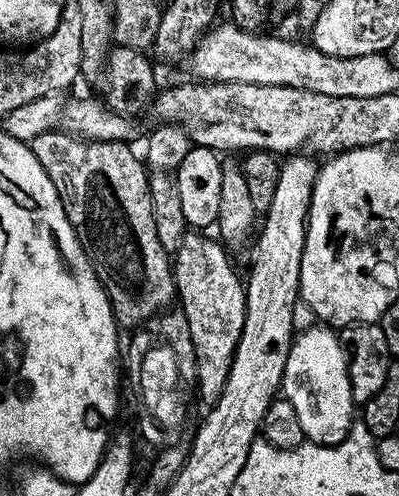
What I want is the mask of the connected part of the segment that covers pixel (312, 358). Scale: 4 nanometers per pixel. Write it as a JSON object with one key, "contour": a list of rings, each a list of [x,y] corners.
{"contour":[[[321,323],[314,326],[314,329],[305,329],[302,333],[300,330],[294,336],[293,346],[289,348],[287,363],[283,371],[281,389],[284,400],[289,401],[291,407],[295,407],[295,415],[299,415],[299,424],[303,427],[306,442],[314,445],[338,445],[349,434],[349,428],[355,423],[347,349],[340,336],[332,328]]]}

